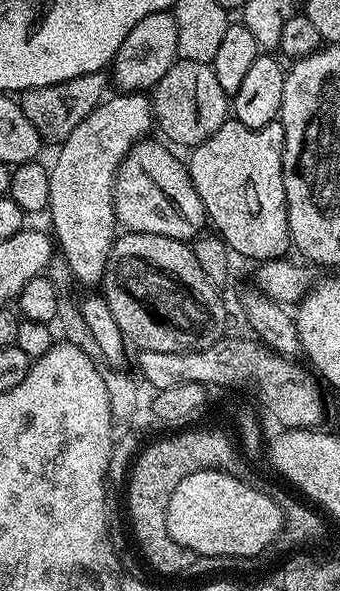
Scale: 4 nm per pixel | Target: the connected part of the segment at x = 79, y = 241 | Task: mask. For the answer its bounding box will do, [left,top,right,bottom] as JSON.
[47,93,154,289]

